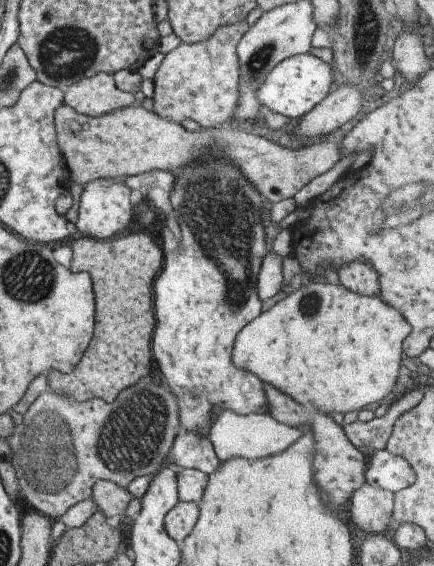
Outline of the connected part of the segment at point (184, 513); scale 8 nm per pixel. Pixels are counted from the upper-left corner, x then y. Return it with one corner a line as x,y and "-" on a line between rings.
179,502
173,506
165,516
165,531
179,545
193,531
197,517
199,517
198,504
191,502

